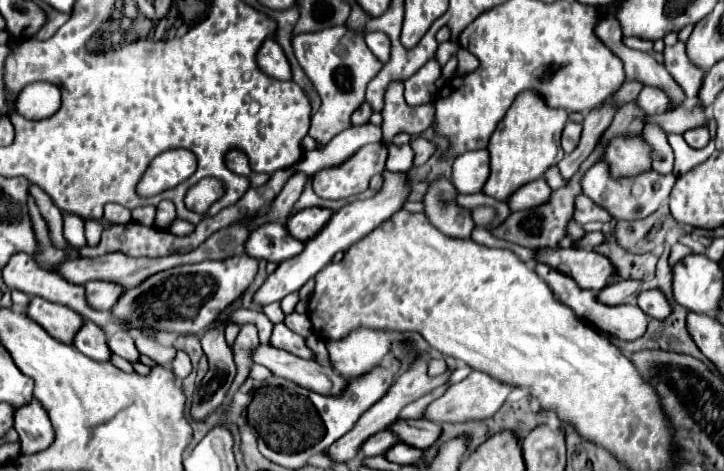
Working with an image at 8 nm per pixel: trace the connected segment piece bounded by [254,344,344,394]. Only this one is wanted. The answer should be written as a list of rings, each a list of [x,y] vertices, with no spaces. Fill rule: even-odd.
[[[260,344],[258,350],[254,350],[254,362],[270,368],[274,376],[292,380],[298,386],[316,390],[320,394],[340,394],[340,390],[344,390],[344,378],[340,378],[330,364],[296,358],[294,354],[274,346]]]

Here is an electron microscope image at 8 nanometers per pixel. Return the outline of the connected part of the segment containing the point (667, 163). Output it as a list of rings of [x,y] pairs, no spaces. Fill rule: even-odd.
[[[648,124],[644,126],[642,136],[650,144],[650,150],[652,150],[652,168],[658,170],[660,174],[670,174],[674,166],[674,156],[666,140],[666,134],[656,124]]]

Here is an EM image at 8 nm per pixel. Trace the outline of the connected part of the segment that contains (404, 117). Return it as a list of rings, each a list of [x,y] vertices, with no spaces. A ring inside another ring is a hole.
[[[392,82],[384,96],[384,110],[382,110],[382,134],[384,142],[392,142],[392,138],[400,132],[410,136],[420,136],[428,130],[434,122],[434,106],[408,106],[404,102],[403,82]]]

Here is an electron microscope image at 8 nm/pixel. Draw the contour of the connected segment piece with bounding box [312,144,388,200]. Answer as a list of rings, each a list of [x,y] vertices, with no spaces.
[[[364,146],[342,166],[318,172],[312,178],[312,188],[324,200],[342,200],[362,194],[368,188],[370,178],[384,172],[386,158],[386,146]]]

